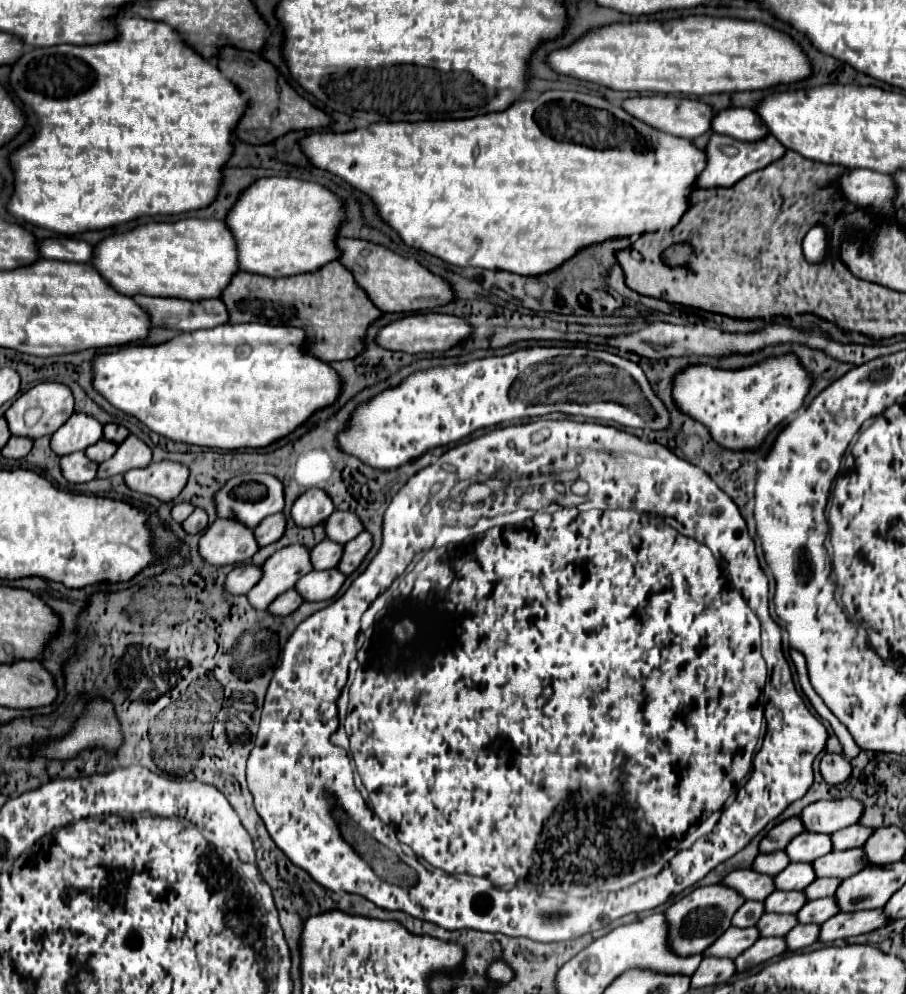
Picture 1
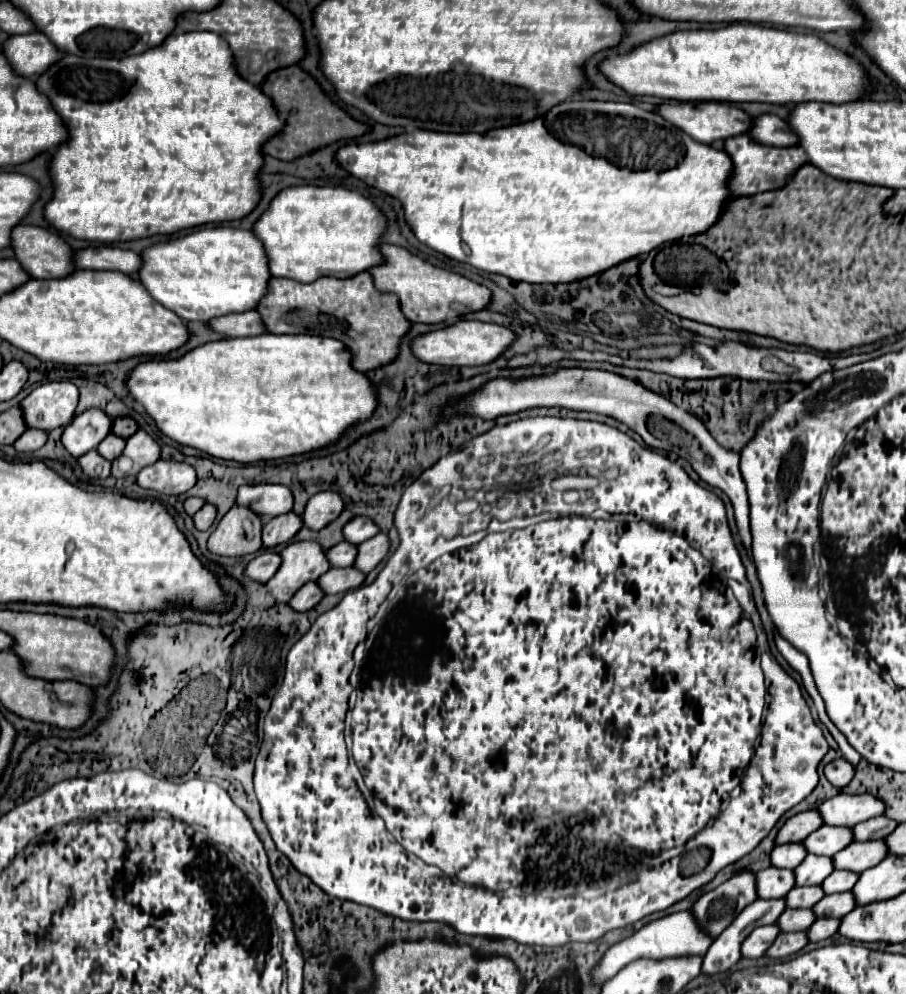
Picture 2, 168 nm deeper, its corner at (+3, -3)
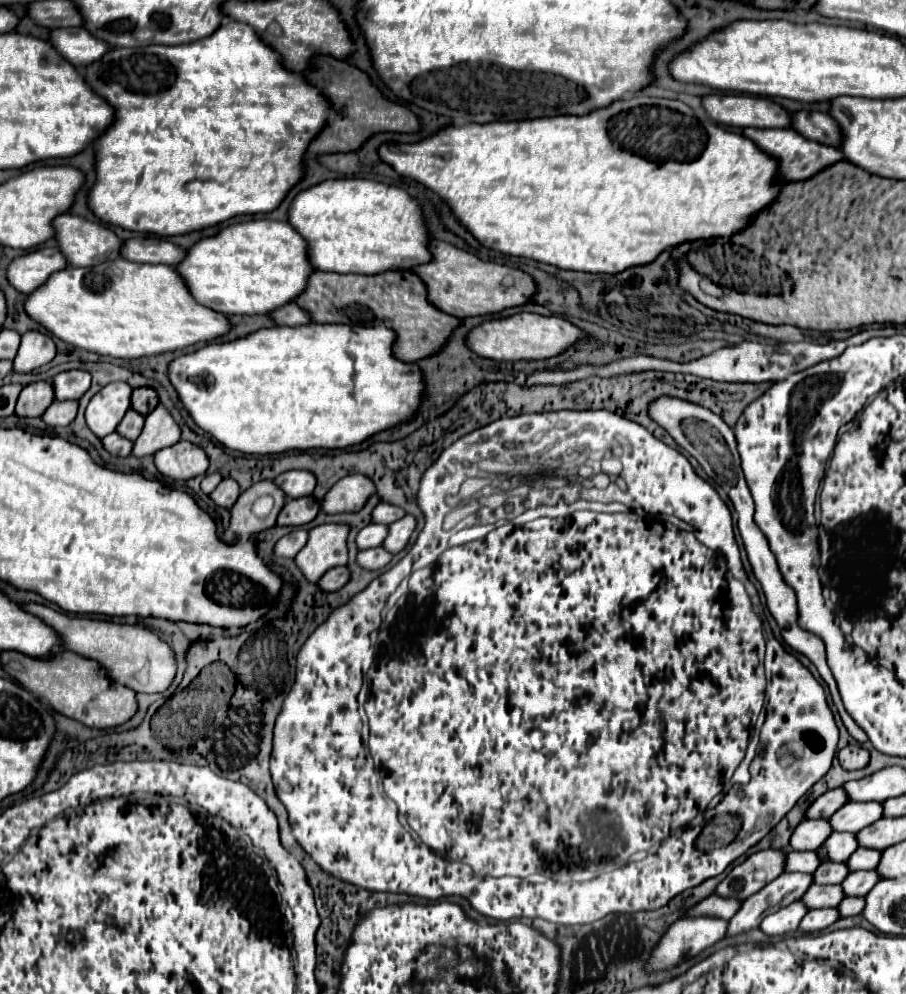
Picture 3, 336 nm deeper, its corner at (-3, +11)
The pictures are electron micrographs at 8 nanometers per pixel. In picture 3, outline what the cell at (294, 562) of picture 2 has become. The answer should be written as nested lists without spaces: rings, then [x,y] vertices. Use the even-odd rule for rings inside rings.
[[[323,524],[309,532],[307,546],[295,556],[297,566],[309,582],[319,582],[327,570],[347,564],[349,530],[349,524]]]

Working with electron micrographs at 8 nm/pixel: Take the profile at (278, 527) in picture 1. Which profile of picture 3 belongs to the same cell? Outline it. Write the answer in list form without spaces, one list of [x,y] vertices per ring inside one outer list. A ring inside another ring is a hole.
[[[303,496],[289,500],[283,510],[279,512],[277,524],[279,526],[303,526],[309,524],[319,514],[321,502],[315,496]]]

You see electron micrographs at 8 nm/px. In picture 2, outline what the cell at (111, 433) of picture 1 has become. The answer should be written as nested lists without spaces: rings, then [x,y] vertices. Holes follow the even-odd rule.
[[[117,418],[113,422],[111,432],[115,432],[117,436],[123,436],[123,438],[129,438],[133,432],[137,432],[137,424],[133,418]]]

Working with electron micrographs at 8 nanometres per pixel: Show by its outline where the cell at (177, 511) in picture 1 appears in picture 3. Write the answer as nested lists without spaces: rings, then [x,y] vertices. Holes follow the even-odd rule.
[[[219,472],[207,474],[207,476],[203,478],[203,482],[201,482],[201,488],[203,488],[203,492],[205,492],[205,494],[211,494],[211,492],[215,490],[215,486],[217,486],[221,480],[223,480],[223,476],[221,476]]]

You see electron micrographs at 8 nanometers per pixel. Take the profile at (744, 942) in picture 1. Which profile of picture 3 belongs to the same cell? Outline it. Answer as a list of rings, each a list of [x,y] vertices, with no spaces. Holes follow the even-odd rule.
[[[793,902],[781,910],[777,910],[775,914],[769,914],[763,922],[761,922],[761,930],[769,936],[777,936],[777,934],[791,934],[799,928],[799,922],[803,920],[803,916],[807,914],[809,908],[805,908],[805,904]]]

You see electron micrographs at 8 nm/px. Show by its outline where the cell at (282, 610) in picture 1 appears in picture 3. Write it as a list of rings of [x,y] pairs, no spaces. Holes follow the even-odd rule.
[[[337,566],[337,568],[331,568],[321,580],[319,580],[319,586],[325,590],[325,592],[333,592],[333,590],[339,590],[343,588],[351,578],[351,572],[345,568],[345,566]]]

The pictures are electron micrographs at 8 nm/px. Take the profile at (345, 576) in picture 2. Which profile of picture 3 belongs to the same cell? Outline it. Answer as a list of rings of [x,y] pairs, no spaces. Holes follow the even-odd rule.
[[[383,546],[379,548],[369,548],[369,550],[361,550],[357,554],[357,564],[365,570],[381,570],[391,562],[393,554],[387,552]]]

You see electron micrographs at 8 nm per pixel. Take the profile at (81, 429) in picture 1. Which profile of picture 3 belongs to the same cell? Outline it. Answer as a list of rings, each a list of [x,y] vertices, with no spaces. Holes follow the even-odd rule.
[[[111,382],[91,398],[85,420],[99,438],[115,432],[131,406],[131,392],[133,388],[127,382]]]

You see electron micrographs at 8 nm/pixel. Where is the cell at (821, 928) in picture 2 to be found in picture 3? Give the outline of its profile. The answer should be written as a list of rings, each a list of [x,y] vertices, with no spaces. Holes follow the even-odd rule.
[[[847,896],[847,900],[843,900],[843,902],[839,904],[841,918],[861,914],[861,912],[863,912],[863,904],[865,904],[865,896]]]

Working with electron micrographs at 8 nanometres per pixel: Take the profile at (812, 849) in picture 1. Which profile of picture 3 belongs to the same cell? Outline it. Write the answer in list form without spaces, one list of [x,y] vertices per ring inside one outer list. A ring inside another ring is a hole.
[[[847,802],[837,810],[829,822],[837,832],[861,832],[865,826],[873,824],[883,816],[881,802]]]

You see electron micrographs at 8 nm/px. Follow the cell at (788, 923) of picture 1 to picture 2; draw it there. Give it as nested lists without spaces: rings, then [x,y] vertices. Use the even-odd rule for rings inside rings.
[[[785,910],[777,918],[777,926],[781,932],[801,932],[807,930],[815,922],[813,910]]]

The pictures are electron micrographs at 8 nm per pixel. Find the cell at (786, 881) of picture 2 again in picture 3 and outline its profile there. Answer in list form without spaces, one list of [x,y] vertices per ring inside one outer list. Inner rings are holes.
[[[789,850],[787,852],[787,872],[805,872],[805,874],[811,874],[819,868],[821,864],[821,858],[817,852],[813,850],[807,850],[807,852],[795,852],[795,850]]]

